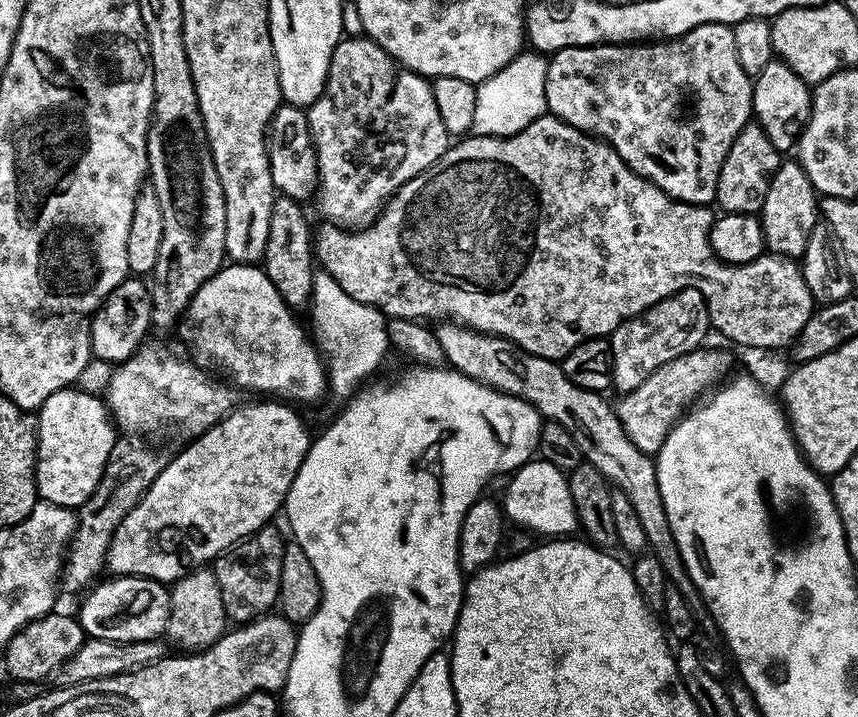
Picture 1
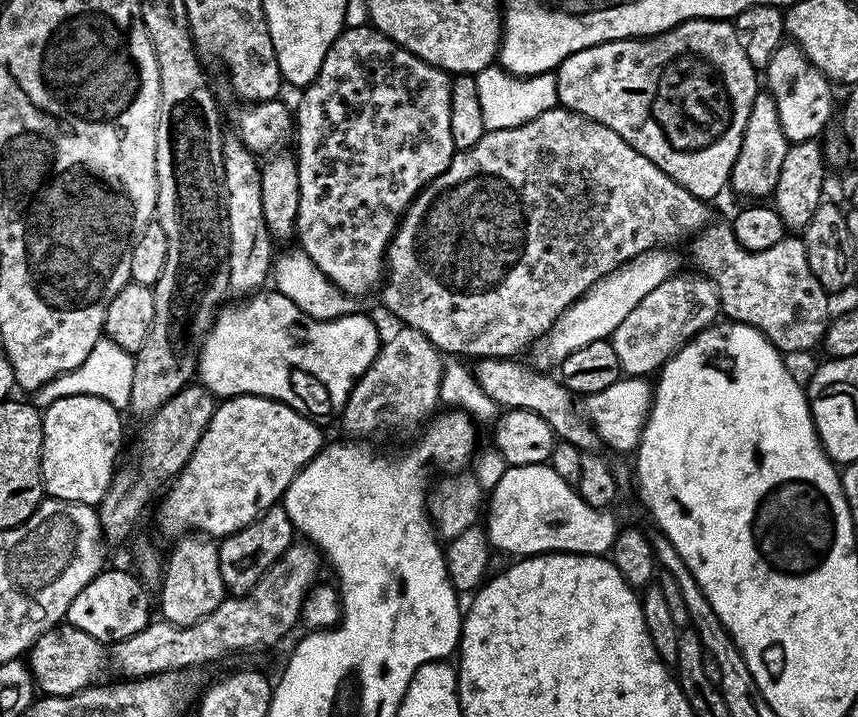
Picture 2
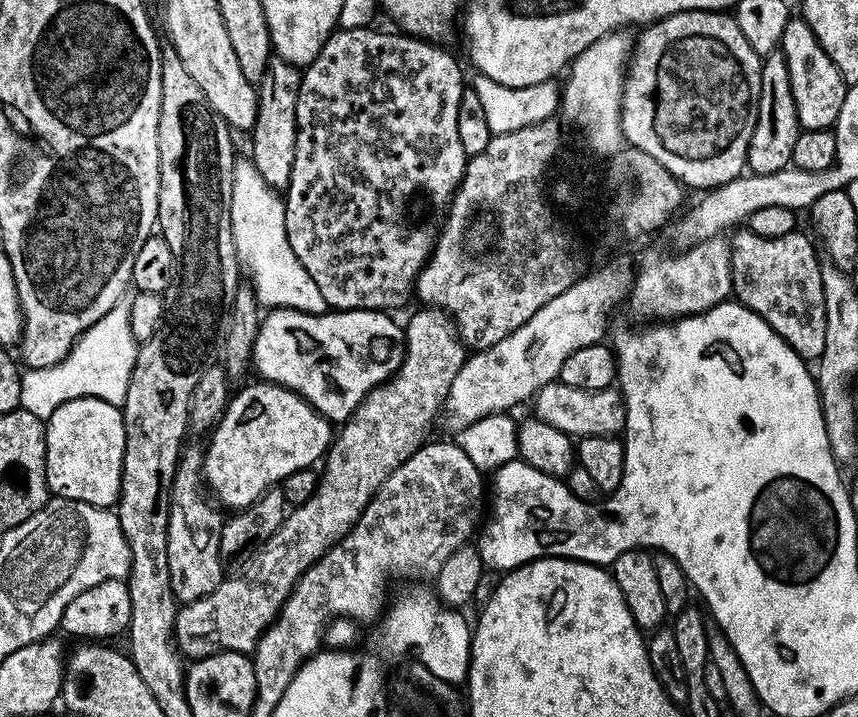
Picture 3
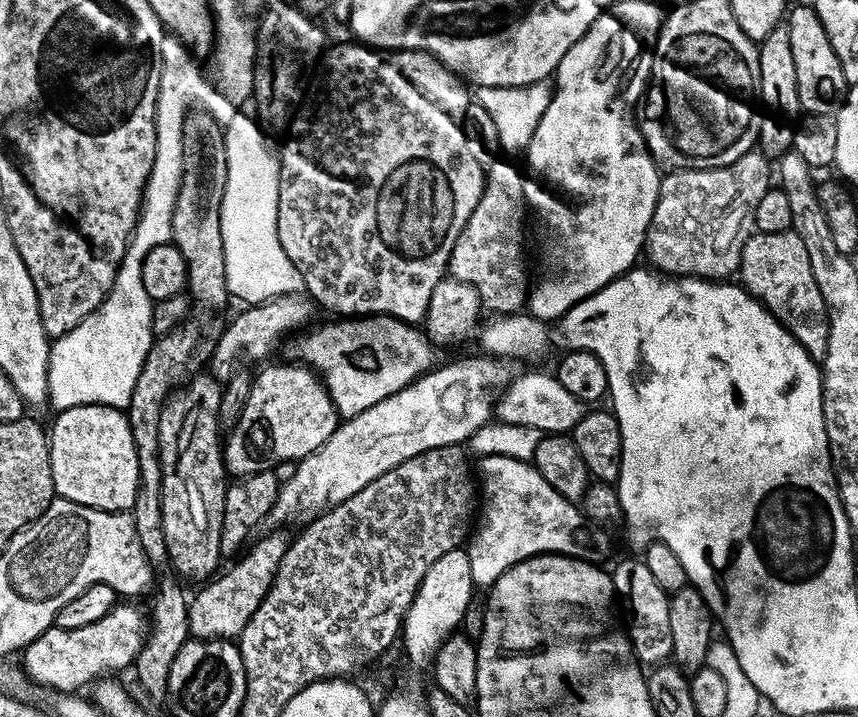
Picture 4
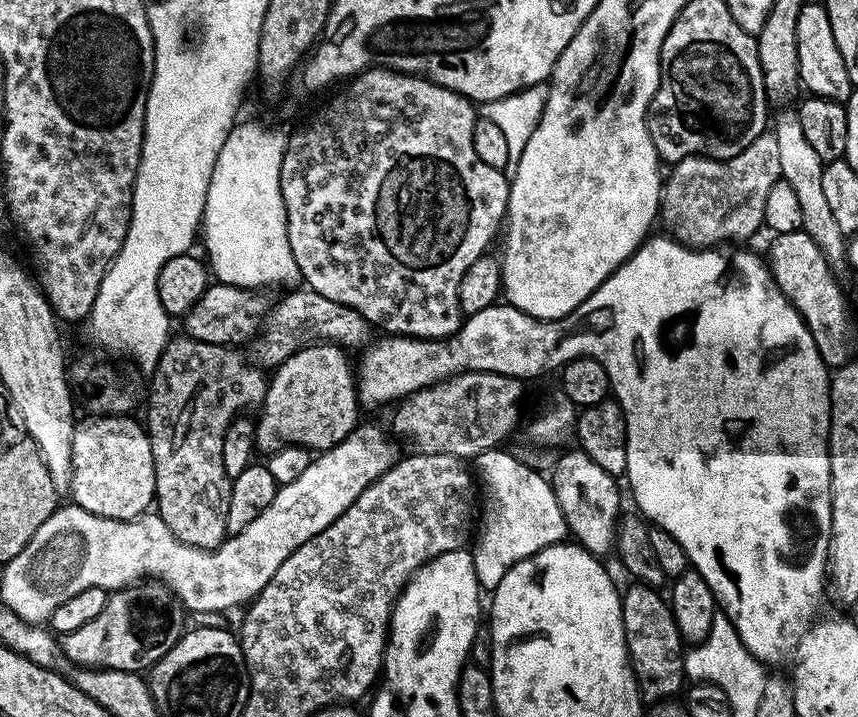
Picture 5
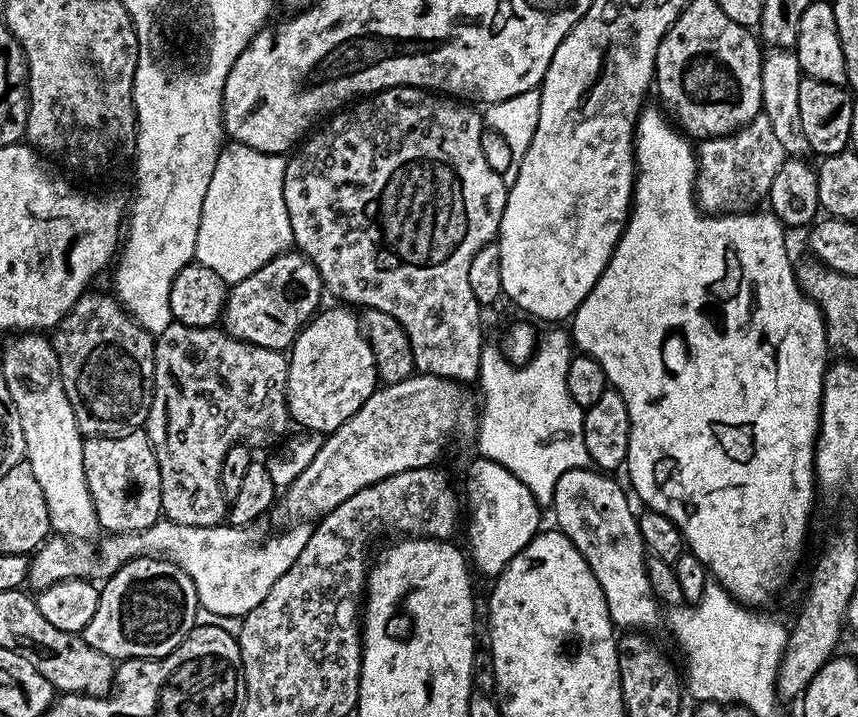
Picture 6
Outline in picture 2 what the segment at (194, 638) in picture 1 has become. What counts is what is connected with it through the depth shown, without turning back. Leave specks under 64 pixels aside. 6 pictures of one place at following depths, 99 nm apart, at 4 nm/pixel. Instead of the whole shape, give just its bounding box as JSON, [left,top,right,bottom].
[159,534,226,626]

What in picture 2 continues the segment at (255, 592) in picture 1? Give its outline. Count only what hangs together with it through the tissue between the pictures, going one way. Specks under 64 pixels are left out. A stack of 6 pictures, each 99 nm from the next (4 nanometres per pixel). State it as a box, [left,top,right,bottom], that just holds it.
[218,503,294,597]

